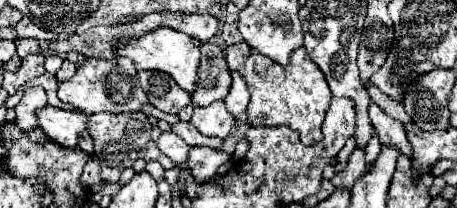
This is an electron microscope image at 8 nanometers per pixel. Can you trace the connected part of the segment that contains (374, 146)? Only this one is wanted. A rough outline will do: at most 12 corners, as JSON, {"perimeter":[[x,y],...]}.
{"perimeter":[[372,135],[366,145],[366,169],[370,171],[370,163],[378,159],[380,141]]}

